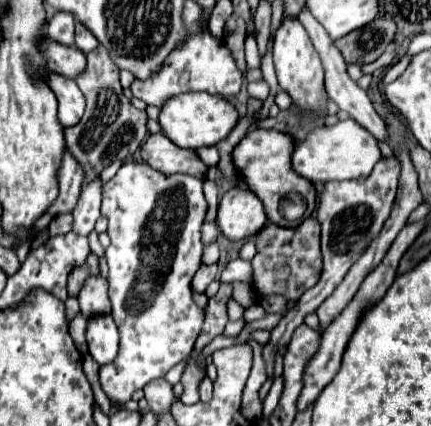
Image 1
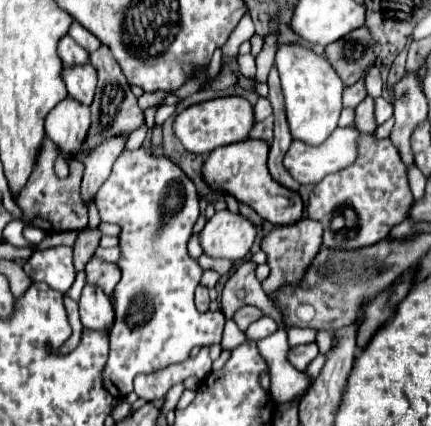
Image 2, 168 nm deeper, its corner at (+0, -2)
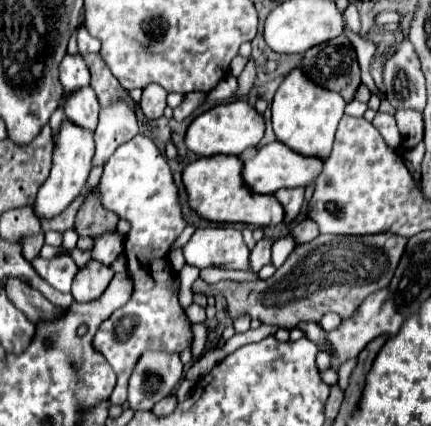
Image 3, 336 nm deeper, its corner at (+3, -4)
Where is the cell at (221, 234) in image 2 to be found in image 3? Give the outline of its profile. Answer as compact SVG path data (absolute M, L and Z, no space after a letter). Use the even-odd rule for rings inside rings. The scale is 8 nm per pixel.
M207 227L197 229L183 247L185 263L197 269L241 269L251 271L249 249L243 235L235 227Z

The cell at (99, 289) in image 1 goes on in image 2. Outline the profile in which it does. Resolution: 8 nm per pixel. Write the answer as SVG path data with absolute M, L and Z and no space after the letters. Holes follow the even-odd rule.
M98 257L86 265L86 283L100 287L104 293L112 293L116 281L120 281L120 269L114 263L106 263Z

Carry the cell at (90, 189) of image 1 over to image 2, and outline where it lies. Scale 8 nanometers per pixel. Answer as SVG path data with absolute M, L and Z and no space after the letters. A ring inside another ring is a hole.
M116 137L116 141L106 141L106 145L96 147L96 151L92 151L88 157L82 159L86 165L86 171L80 185L80 197L86 207L92 203L98 189L108 179L114 161L124 149L124 143L126 143L126 137Z

